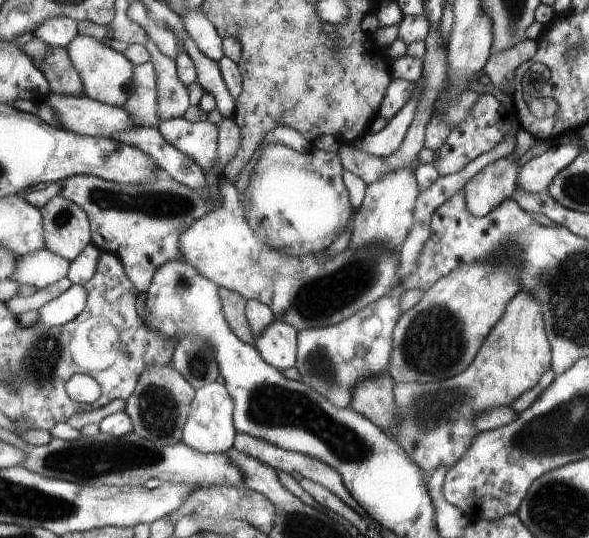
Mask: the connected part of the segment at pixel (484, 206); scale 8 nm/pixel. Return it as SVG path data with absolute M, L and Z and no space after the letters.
M514 150L473 174L464 187L469 213L476 218L485 217L500 203L511 198L519 168L519 159Z

